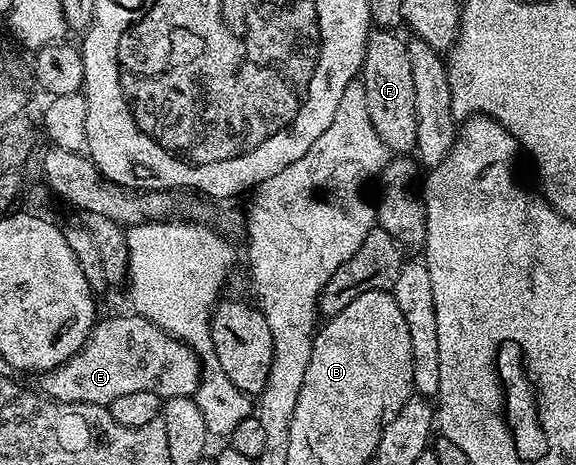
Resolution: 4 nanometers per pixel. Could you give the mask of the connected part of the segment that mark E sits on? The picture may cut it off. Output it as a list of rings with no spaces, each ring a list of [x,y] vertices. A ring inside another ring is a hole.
[[[136,314],[109,316],[98,319],[89,333],[87,342],[67,362],[49,372],[40,373],[39,391],[42,396],[68,404],[104,404],[115,402],[123,394],[135,394],[139,390],[151,390],[162,398],[170,396],[193,396],[201,385],[201,361],[182,340],[155,326],[147,318]]]

